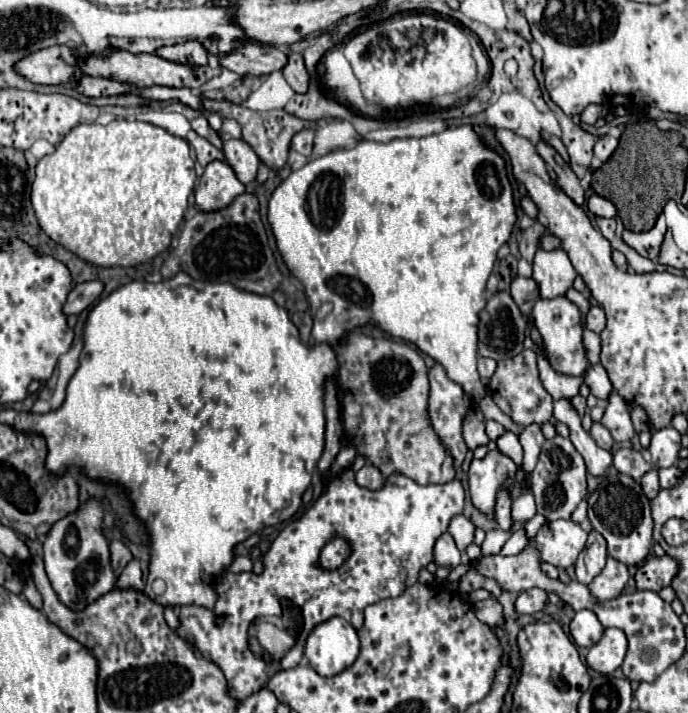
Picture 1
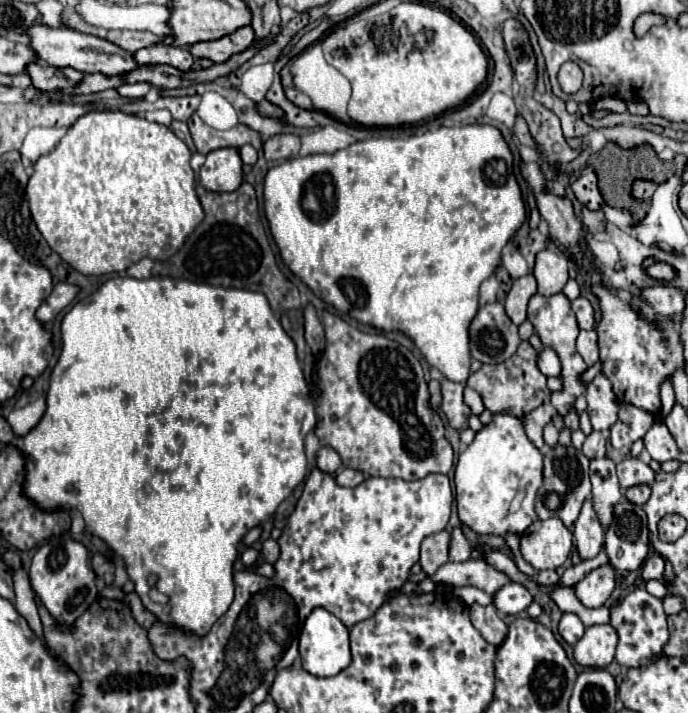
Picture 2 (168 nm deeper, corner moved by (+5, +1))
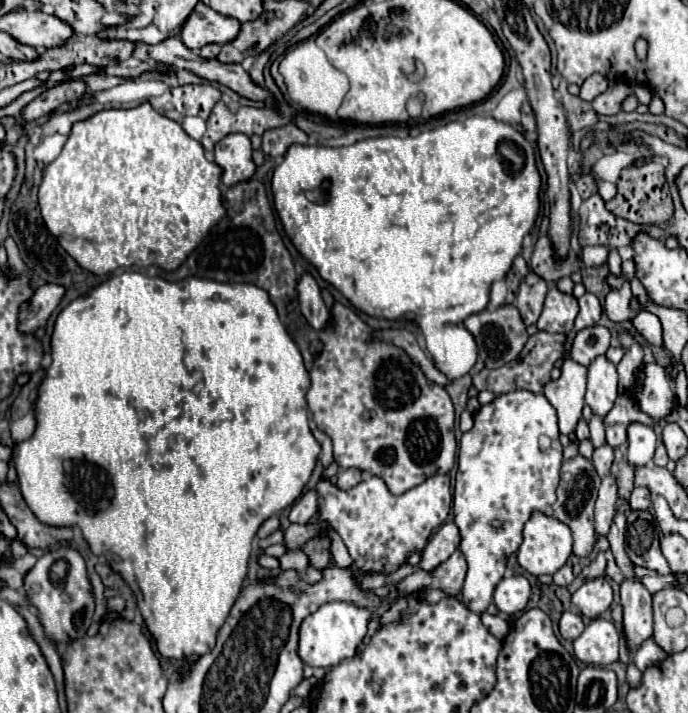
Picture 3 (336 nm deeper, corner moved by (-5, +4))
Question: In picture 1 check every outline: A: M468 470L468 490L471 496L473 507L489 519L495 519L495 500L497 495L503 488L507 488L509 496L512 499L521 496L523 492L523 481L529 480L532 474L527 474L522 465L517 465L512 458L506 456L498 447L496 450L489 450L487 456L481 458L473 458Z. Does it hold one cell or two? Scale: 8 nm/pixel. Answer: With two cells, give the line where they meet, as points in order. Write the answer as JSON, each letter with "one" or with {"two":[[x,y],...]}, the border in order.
{"A":"one"}

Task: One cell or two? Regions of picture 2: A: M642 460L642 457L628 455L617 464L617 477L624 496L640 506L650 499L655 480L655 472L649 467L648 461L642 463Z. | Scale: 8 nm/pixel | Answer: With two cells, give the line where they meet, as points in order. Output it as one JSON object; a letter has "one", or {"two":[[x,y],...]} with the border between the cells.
{"A":{"two":[[651,485],[647,483],[634,484],[623,492]]}}

